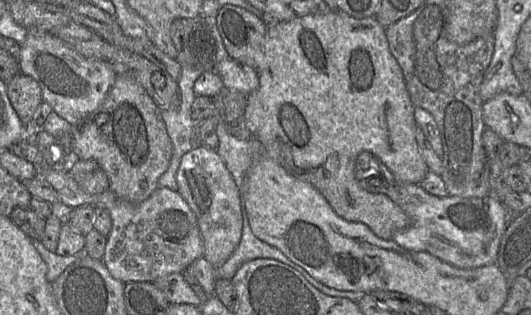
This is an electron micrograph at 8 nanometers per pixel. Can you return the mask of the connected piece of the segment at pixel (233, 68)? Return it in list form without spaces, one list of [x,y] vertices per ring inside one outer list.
[[[230,57],[220,61],[215,72],[221,77],[226,88],[237,90],[247,96],[259,87],[257,71]]]

